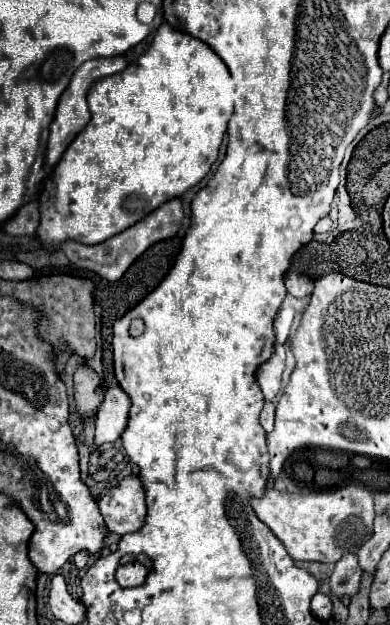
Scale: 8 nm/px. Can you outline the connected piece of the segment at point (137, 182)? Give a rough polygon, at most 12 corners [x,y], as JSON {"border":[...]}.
{"border":[[163,21],[91,85],[37,237],[103,243],[197,185],[227,65]]}

